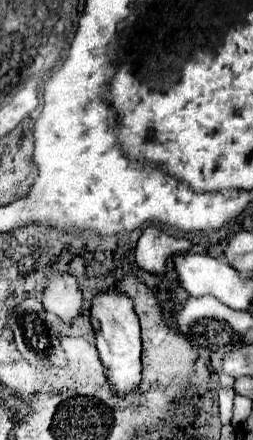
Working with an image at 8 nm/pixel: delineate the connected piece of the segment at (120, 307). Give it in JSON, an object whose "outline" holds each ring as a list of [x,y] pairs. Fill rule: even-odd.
{"outline":[[[106,288],[98,292],[90,306],[90,322],[96,334],[96,348],[100,352],[100,360],[104,368],[108,370],[110,384],[120,392],[126,394],[134,390],[134,386],[140,382],[140,324],[138,316],[134,312],[134,302],[126,298],[124,292],[116,288]]]}

